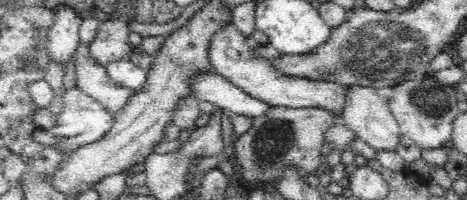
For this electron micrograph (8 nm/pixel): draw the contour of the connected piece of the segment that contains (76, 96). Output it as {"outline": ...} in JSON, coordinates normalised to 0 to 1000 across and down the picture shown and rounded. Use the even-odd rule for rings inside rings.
{"outline":[[[161,435],[135,470],[135,545],[120,580],[118,625],[103,660],[135,730],[171,735],[214,700],[240,640],[242,610],[244,575],[203,490]]]}

